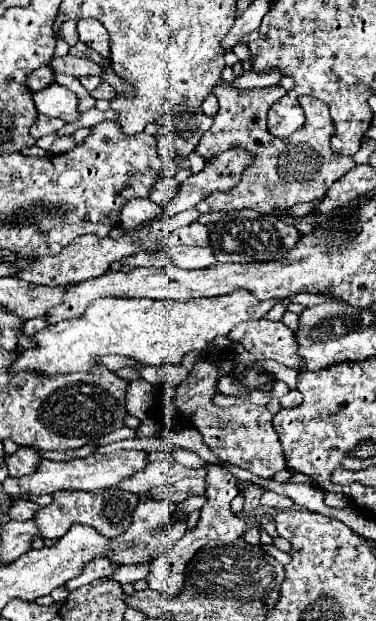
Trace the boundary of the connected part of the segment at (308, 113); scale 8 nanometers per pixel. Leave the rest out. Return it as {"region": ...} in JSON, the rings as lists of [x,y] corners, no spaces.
{"region":[[[221,81],[215,89],[213,95],[219,99],[219,111],[213,119],[213,125],[207,133],[203,133],[199,145],[195,147],[195,153],[201,155],[205,161],[211,161],[211,157],[217,157],[219,153],[227,151],[227,149],[247,149],[249,153],[253,153],[253,161],[251,165],[247,165],[247,169],[243,171],[243,177],[239,181],[239,185],[235,185],[235,189],[229,189],[229,193],[213,193],[211,197],[207,197],[205,201],[209,203],[211,209],[215,211],[239,211],[239,209],[255,209],[259,213],[275,213],[275,209],[279,211],[287,211],[289,207],[293,207],[295,203],[305,203],[305,201],[315,201],[321,199],[327,189],[341,179],[349,169],[355,167],[355,161],[351,157],[339,157],[335,153],[331,153],[331,133],[335,133],[335,125],[331,121],[329,109],[327,105],[323,105],[319,99],[315,97],[299,97],[299,105],[305,111],[305,125],[293,133],[291,137],[285,139],[277,139],[267,131],[267,111],[269,107],[281,99],[283,95],[287,95],[287,91],[281,85],[271,85],[271,87],[255,87],[255,89],[237,89],[233,87],[229,81]]]}

